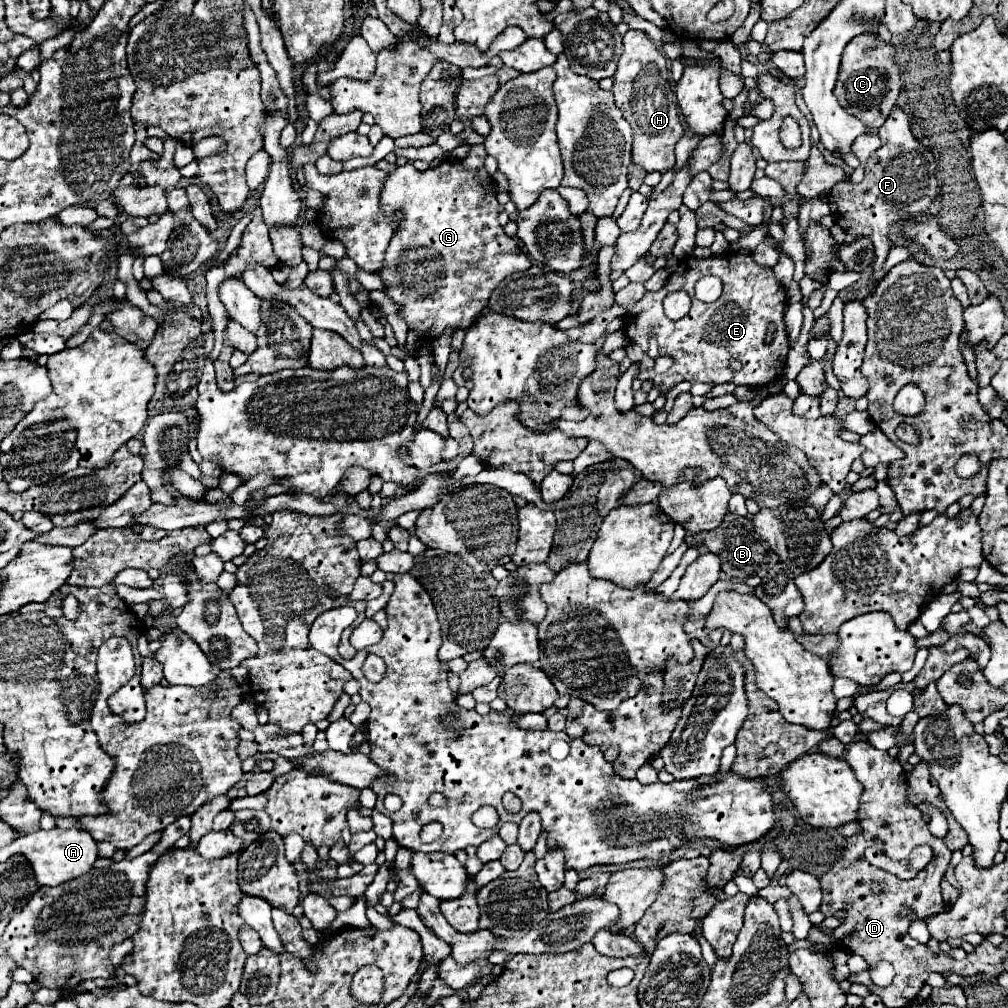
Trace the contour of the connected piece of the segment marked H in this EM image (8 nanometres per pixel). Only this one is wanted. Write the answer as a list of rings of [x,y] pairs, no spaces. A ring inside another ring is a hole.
[[[628,30],[624,34],[624,52],[618,60],[614,78],[614,100],[624,118],[634,130],[632,162],[646,172],[668,172],[674,168],[674,146],[684,136],[682,114],[674,96],[672,76],[666,58],[654,46],[654,42],[640,30]]]

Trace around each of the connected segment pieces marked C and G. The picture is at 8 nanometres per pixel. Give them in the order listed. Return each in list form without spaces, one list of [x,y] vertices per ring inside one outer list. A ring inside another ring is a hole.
[[[860,34],[852,38],[852,42],[848,42],[848,46],[844,48],[840,74],[834,88],[838,102],[850,114],[856,114],[856,118],[864,122],[868,128],[880,128],[886,122],[892,108],[896,106],[896,98],[900,92],[898,88],[900,88],[900,72],[898,64],[894,62],[894,48],[886,44],[880,36],[872,34]],[[874,42],[878,42],[878,46],[868,50],[868,46]]]
[[[484,144],[470,146],[470,152],[464,160],[442,160],[440,166],[430,168],[426,172],[416,170],[412,164],[396,168],[396,172],[388,174],[384,192],[382,192],[382,206],[384,214],[398,214],[400,226],[388,246],[386,252],[398,252],[398,268],[384,268],[380,272],[382,280],[386,282],[386,294],[402,306],[400,314],[408,322],[410,328],[418,332],[420,338],[426,336],[428,340],[436,340],[442,330],[448,326],[468,328],[482,308],[486,308],[490,292],[510,274],[524,272],[532,264],[526,254],[518,248],[514,238],[508,238],[498,224],[498,200],[496,188],[484,168],[486,150]]]

